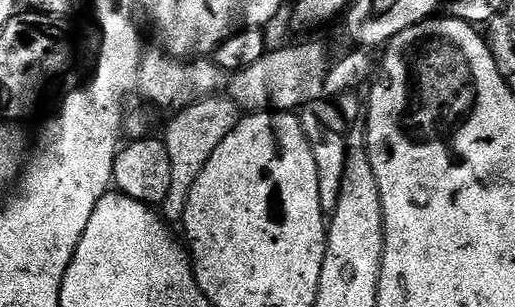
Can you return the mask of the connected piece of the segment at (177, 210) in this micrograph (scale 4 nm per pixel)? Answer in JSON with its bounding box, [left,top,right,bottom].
[161,93,240,225]

